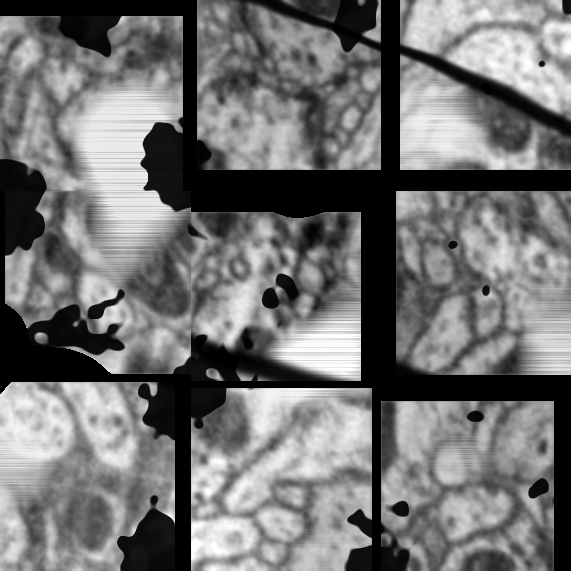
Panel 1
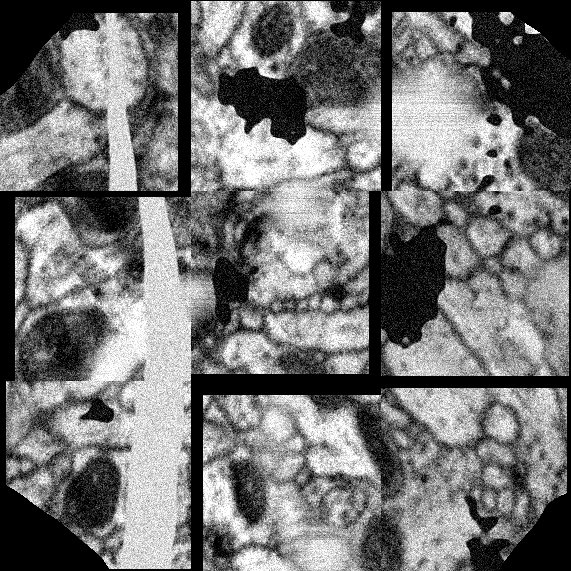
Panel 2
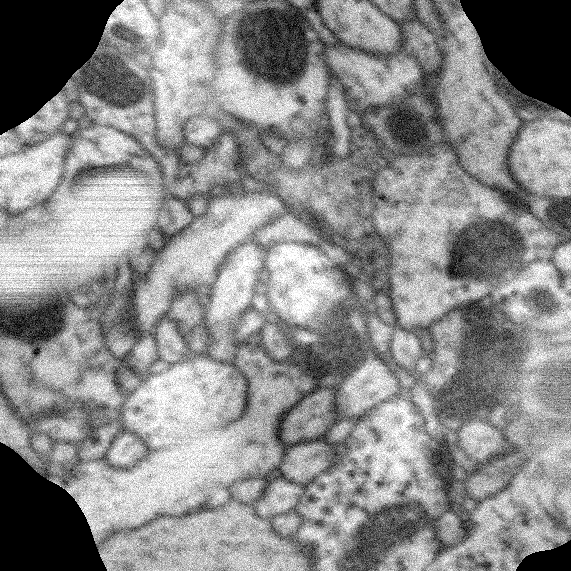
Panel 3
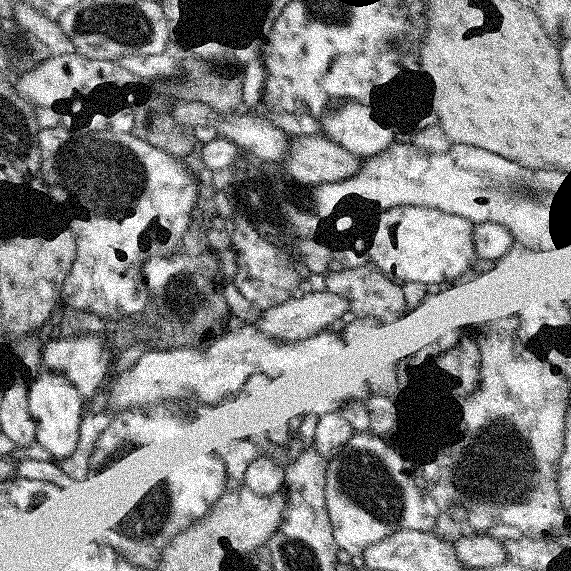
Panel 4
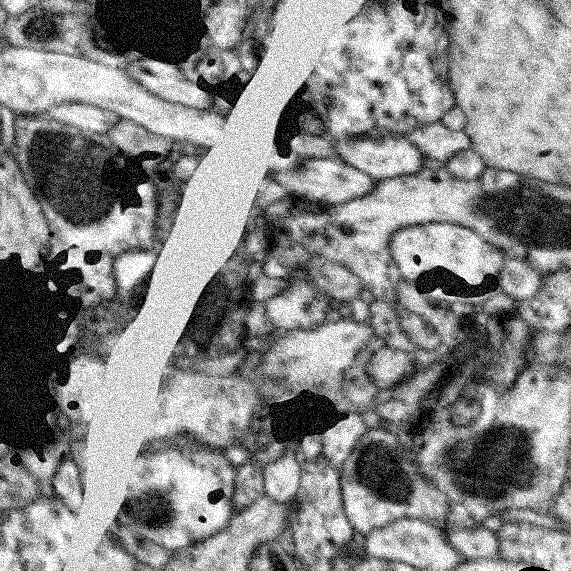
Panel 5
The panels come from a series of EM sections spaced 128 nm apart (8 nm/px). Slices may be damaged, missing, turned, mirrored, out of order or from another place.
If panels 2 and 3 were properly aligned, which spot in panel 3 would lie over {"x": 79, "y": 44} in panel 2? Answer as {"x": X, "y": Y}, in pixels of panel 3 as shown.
{"x": 568, "y": 143}

